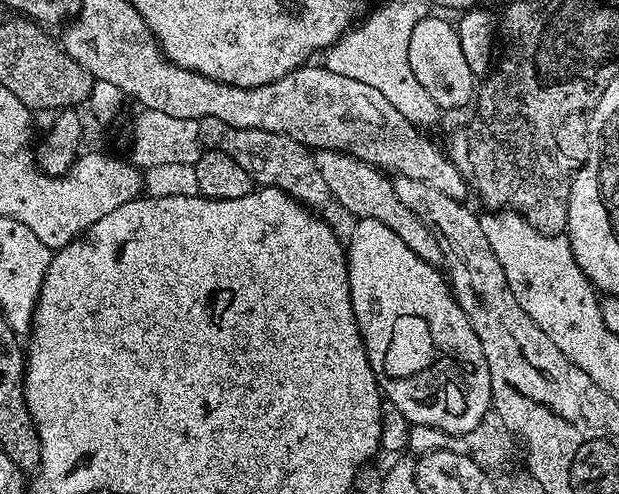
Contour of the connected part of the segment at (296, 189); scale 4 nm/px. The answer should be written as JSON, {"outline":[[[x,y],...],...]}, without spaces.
{"outline":[[[218,118],[200,119],[198,128],[201,141],[206,147],[227,152],[227,156],[231,156],[231,160],[235,160],[239,168],[253,175],[253,181],[258,187],[279,188],[292,196],[296,202],[309,208],[318,208],[317,206],[323,205],[325,201],[330,201],[331,195],[326,181],[319,173],[314,151],[302,142],[296,142],[294,138],[275,132],[231,128],[231,124],[223,124],[223,120]]]}

